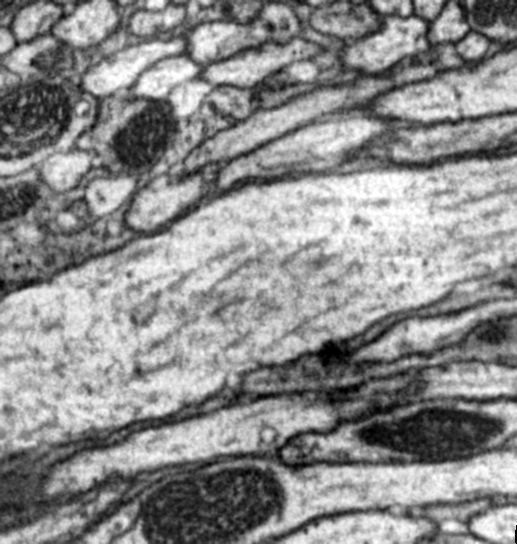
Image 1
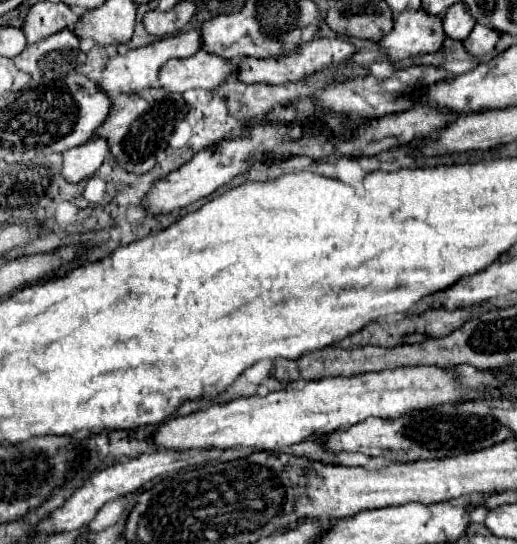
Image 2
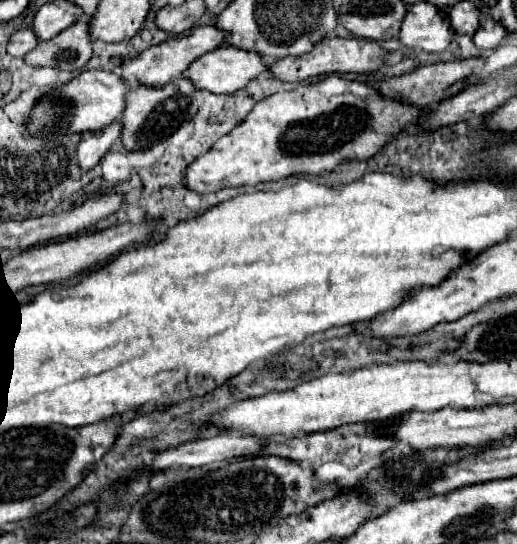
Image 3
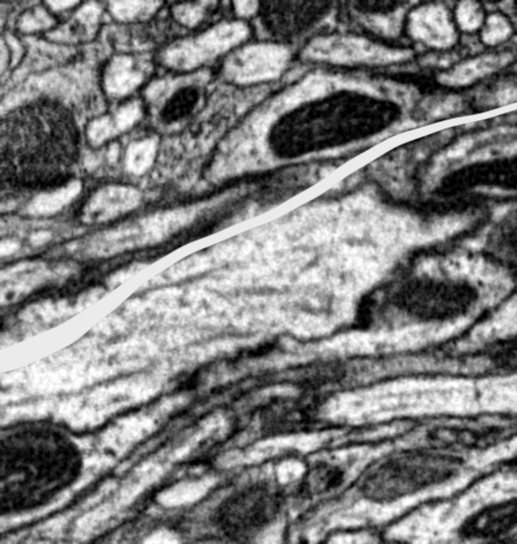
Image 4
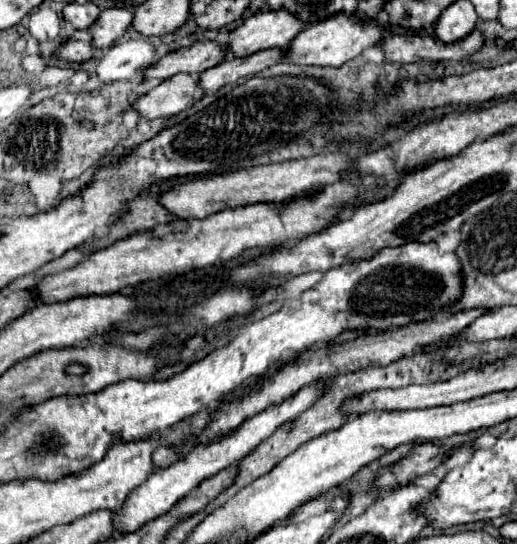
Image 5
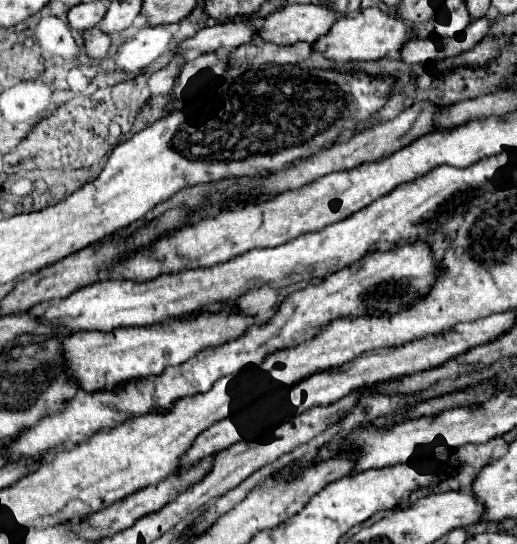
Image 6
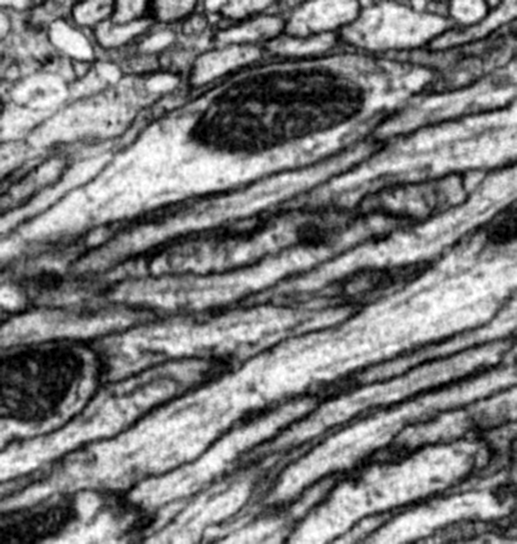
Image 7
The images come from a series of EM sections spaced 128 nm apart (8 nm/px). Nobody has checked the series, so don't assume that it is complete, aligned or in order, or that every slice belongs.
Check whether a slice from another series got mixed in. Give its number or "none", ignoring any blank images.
none

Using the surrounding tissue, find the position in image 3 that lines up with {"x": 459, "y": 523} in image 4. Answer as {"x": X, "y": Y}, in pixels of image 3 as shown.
{"x": 456, "y": 515}

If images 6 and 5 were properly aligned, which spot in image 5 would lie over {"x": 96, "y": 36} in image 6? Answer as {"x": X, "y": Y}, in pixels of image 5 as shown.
{"x": 98, "y": 36}

